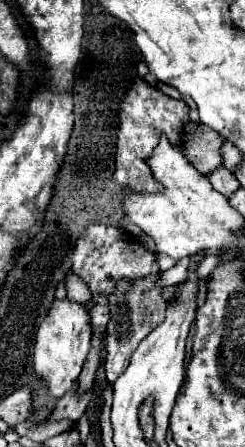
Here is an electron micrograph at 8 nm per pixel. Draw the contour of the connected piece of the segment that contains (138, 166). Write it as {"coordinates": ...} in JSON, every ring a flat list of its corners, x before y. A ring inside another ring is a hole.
{"coordinates":[[137,79,129,93,123,97,119,109,119,131,117,131,117,169,115,179,121,187,139,191,139,193,159,193,163,185,151,177,151,169,147,159,151,157,153,149,161,135,165,135,177,149,183,151,183,125,189,117,189,107,185,101,177,101,161,91,147,85,143,79]]}

